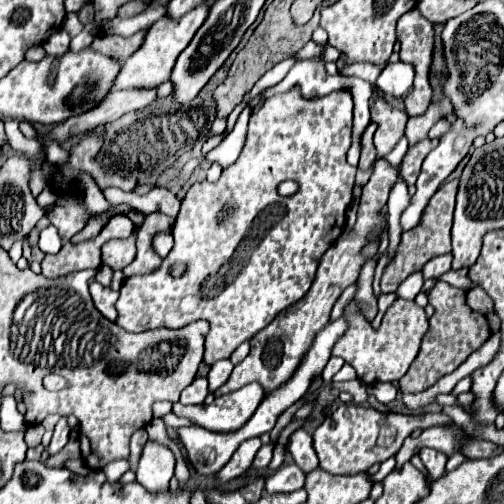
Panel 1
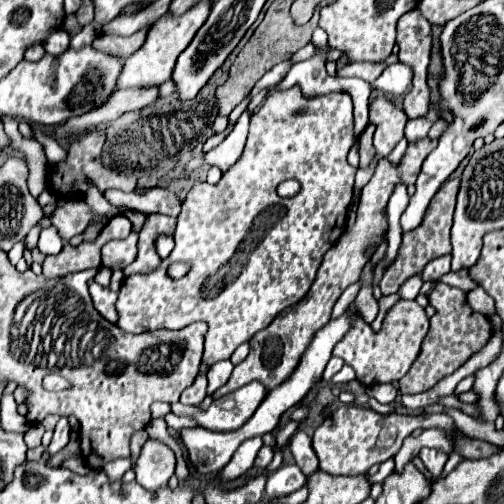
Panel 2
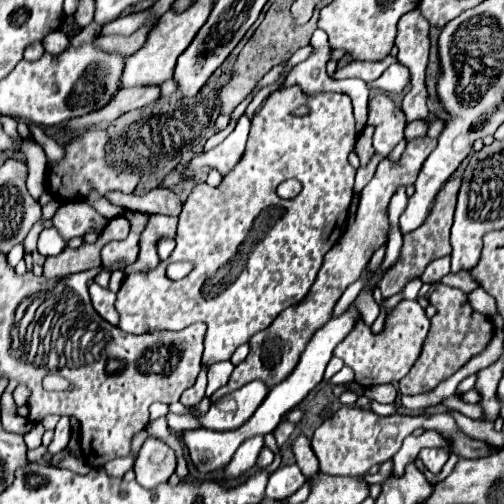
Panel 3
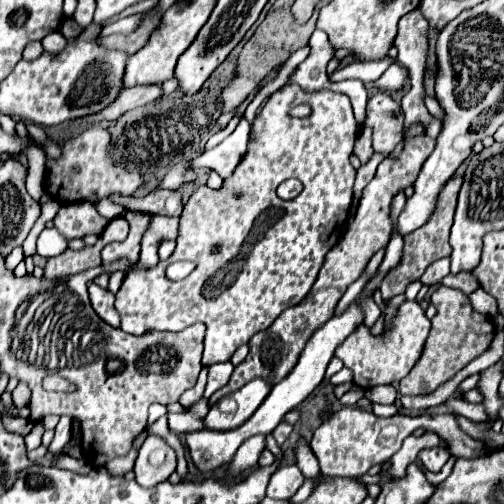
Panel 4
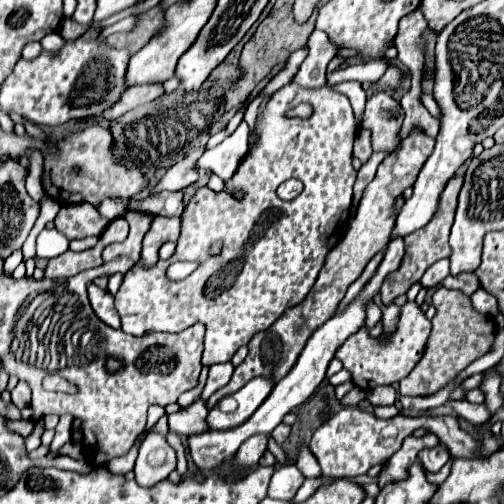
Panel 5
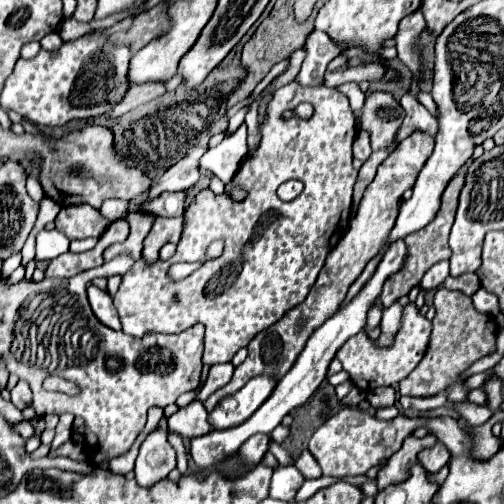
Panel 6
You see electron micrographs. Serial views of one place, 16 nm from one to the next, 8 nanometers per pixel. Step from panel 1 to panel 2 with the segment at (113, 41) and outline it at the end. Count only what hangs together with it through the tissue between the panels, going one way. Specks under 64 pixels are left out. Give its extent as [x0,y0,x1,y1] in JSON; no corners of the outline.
[94,28,150,58]

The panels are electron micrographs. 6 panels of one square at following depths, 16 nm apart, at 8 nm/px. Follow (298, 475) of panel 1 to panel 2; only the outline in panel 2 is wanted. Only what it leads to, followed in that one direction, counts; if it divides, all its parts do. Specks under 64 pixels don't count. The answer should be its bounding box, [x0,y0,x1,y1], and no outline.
[266,464,306,498]

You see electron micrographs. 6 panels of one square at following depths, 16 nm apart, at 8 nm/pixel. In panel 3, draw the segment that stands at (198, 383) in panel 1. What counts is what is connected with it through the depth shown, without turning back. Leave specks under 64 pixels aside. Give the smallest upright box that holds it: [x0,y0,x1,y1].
[179,370,207,406]

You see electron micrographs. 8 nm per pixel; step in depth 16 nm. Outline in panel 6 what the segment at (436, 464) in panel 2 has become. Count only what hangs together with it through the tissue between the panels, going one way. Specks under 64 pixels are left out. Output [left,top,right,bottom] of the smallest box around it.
[418,440,450,474]

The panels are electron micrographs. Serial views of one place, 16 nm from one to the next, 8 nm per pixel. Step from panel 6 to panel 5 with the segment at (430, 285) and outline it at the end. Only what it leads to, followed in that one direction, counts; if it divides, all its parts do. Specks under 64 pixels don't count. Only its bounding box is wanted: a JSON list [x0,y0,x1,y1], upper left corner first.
[420,260,450,288]

